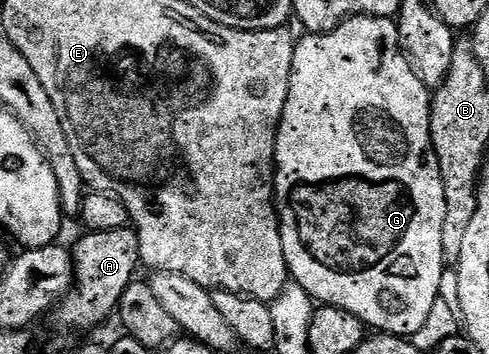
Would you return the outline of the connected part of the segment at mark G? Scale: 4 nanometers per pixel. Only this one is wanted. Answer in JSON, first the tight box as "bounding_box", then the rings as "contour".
{"bounding_box":[274,16,446,338],"contour":[[[352,16],[336,30],[306,34],[303,37],[294,46],[288,102],[284,106],[274,147],[274,198],[278,222],[282,226],[286,266],[290,269],[293,283],[301,286],[319,305],[344,310],[379,333],[411,338],[427,321],[433,303],[439,298],[440,280],[444,271],[442,235],[446,203],[440,162],[430,137],[431,89],[418,77],[410,57],[403,52],[398,39],[398,26],[393,19],[385,16]]]}

